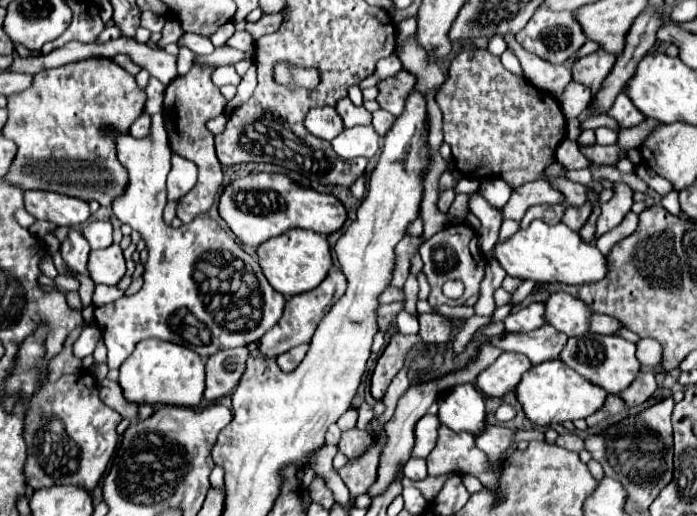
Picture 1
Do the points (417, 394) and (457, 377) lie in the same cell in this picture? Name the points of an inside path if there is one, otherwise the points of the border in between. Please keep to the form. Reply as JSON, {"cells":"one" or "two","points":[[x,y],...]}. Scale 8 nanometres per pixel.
{"cells":"one","points":[[435,388]]}

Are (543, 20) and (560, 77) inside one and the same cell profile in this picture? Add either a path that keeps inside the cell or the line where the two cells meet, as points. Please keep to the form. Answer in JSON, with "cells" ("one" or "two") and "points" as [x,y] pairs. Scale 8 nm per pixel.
{"cells":"two","points":[[515,34],[518,43],[526,51],[531,51],[538,55],[540,59],[551,63],[553,66],[566,62]]}

